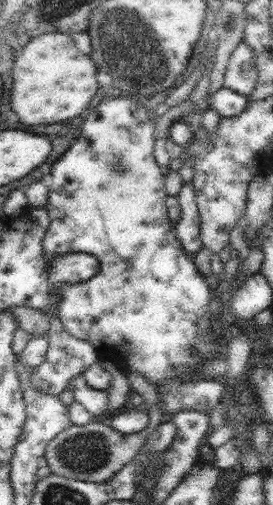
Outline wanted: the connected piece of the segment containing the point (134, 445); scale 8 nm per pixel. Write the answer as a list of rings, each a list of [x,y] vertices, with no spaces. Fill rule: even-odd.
[[[149,417],[150,425],[148,424],[142,431],[125,434],[117,429],[110,427],[107,422],[91,421],[88,425],[71,424],[66,429],[63,429],[50,443],[46,446],[45,457],[43,463],[49,465],[51,473],[61,475],[62,477],[74,478],[80,481],[92,481],[102,484],[105,481],[111,480],[116,476],[132,459],[136,459],[144,450],[142,446],[147,437],[158,427],[158,423],[162,423],[163,417]]]

